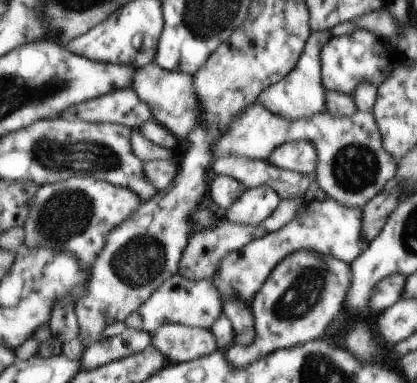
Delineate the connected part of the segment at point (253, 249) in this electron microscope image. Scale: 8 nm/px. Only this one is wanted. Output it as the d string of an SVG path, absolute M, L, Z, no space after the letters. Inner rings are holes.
M331 198L322 202L304 202L295 218L278 231L267 233L223 256L209 280L218 291L222 303L238 301L250 304L275 265L295 251L308 250L349 264L367 246L360 231L361 213L361 210L343 206Z

